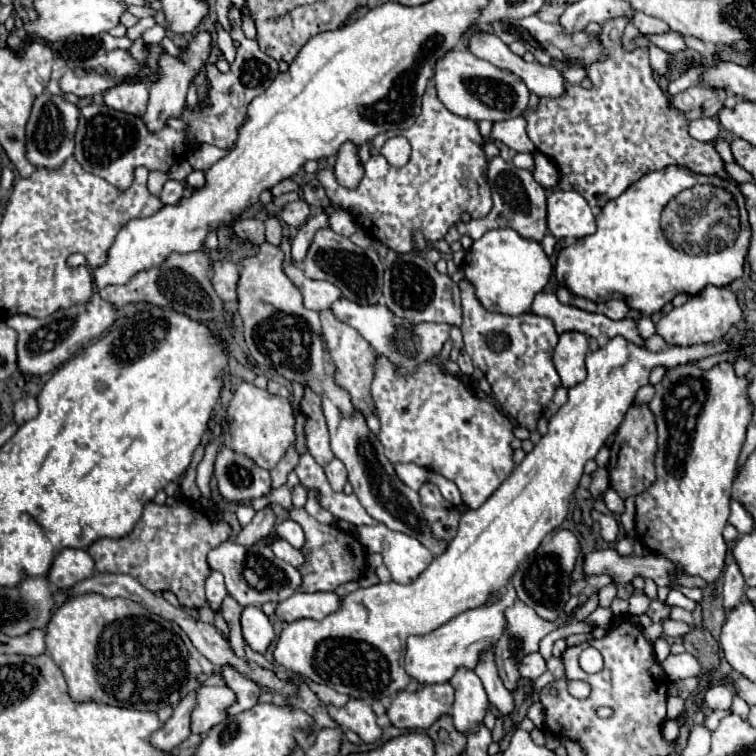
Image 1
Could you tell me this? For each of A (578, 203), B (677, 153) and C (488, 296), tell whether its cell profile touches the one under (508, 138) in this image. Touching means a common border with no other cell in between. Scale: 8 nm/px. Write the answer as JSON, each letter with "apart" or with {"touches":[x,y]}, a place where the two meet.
{"A":"apart","B":{"touches":[527,132]},"C":"apart"}

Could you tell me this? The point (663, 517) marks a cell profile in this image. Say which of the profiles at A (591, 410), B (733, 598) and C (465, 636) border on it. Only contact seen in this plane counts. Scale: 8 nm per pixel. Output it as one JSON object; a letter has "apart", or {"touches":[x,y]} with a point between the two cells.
{"A":{"touches":[679,364]},"B":{"touches":[722,571]},"C":"apart"}

